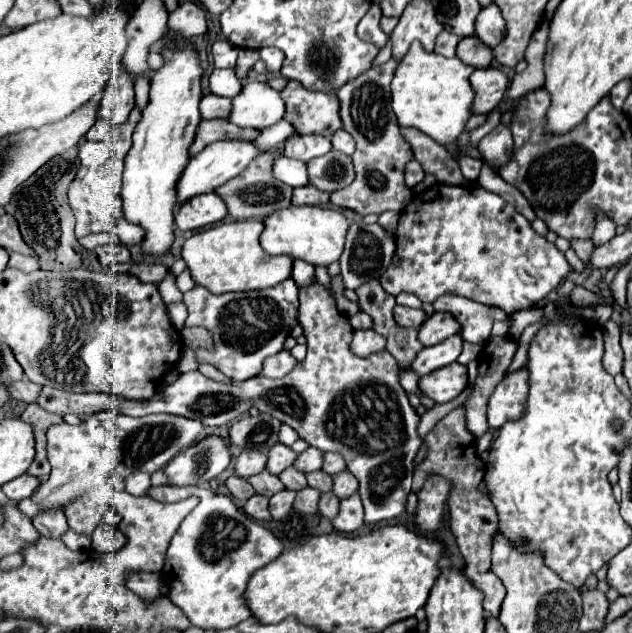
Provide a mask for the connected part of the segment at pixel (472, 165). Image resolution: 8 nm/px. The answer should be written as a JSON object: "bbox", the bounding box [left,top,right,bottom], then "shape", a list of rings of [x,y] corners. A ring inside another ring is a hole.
{"bbox":[458,156,482,182],"shape":[[[460,156],[458,164],[460,164],[460,170],[462,170],[464,178],[468,178],[470,182],[476,182],[476,178],[480,174],[480,168],[482,168],[482,162],[476,160],[476,158],[470,158],[470,156]]]}

